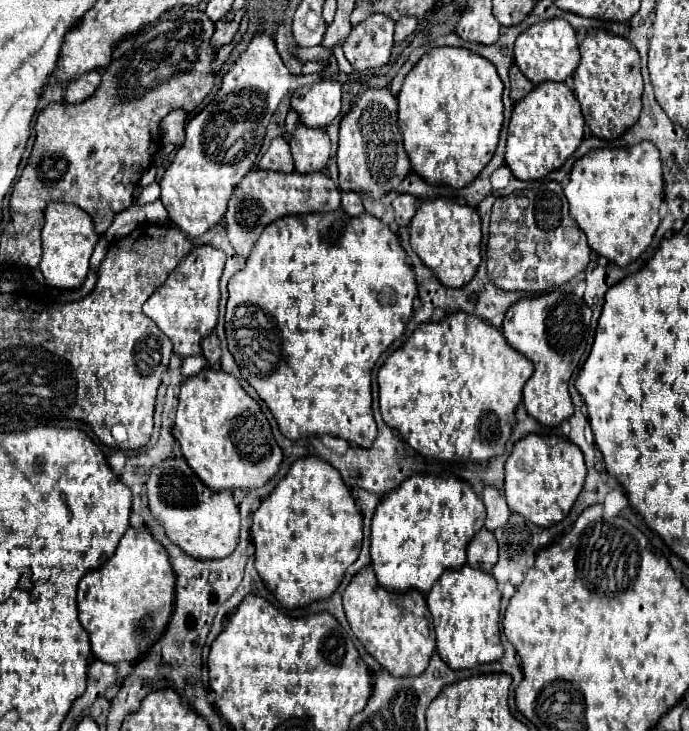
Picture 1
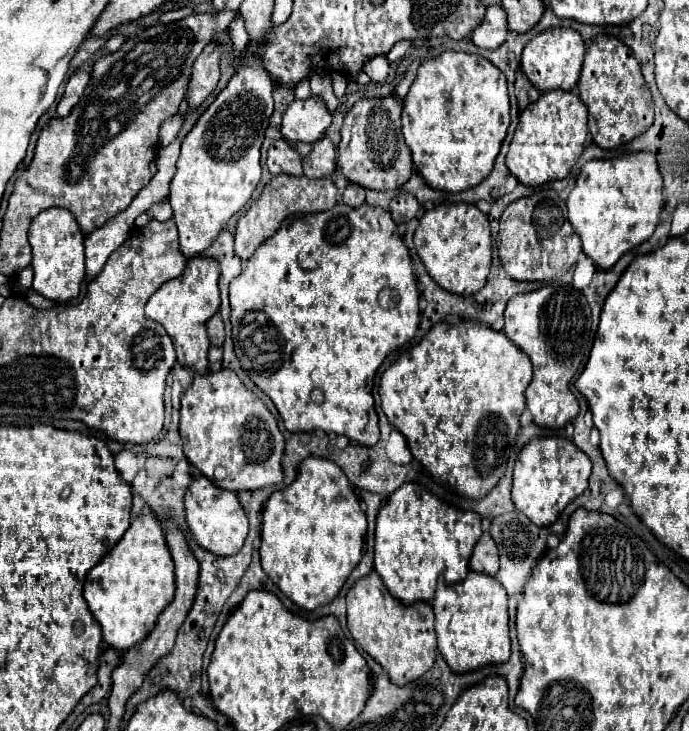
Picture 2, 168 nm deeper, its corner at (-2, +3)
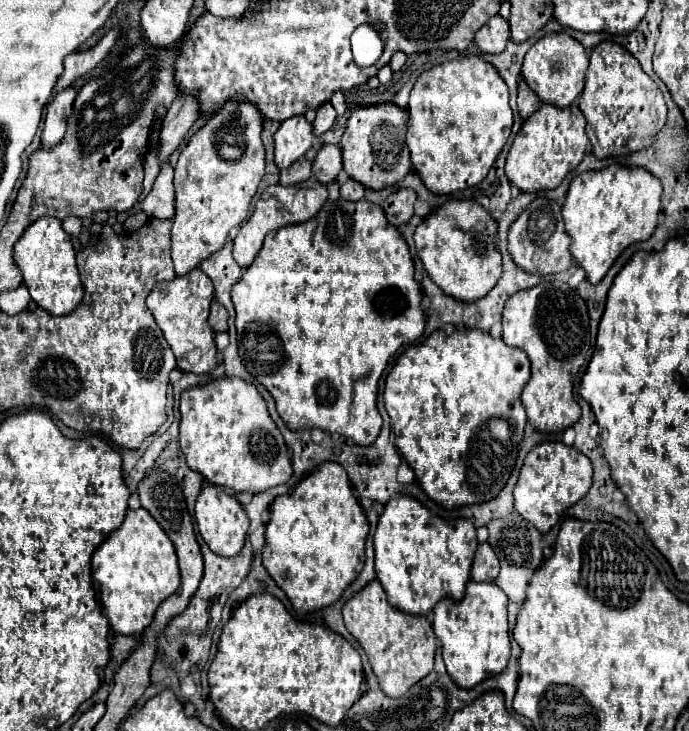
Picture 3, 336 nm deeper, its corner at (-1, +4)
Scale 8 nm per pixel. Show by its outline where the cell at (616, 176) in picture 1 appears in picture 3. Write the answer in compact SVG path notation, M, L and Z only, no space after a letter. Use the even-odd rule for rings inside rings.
M608 166L600 172L578 174L562 206L564 230L570 236L570 252L584 268L590 284L598 284L624 248L648 240L658 226L662 184L642 168Z

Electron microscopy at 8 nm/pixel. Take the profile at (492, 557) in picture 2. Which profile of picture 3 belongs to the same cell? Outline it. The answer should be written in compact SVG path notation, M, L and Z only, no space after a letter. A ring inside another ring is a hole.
M488 542L480 544L476 550L476 556L474 556L470 578L474 582L494 582L498 576L498 570L500 570L498 558L496 558L494 550L490 548L490 544Z

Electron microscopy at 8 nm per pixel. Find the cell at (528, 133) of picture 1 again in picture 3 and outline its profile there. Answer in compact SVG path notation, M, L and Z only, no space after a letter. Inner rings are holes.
M542 104L540 110L524 122L522 130L514 138L514 144L506 158L508 180L520 188L520 192L554 190L588 152L588 136L584 128L586 120L582 112L574 108L554 108L552 104Z

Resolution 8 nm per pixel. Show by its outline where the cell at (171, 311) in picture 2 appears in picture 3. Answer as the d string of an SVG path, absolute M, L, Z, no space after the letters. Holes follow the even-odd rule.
M200 268L190 270L186 276L176 276L172 282L158 282L146 298L146 304L154 314L154 320L158 322L160 330L164 332L164 338L168 340L176 356L178 370L182 372L208 374L218 364L214 332L208 324L208 308L212 298L214 288L210 284L210 278Z

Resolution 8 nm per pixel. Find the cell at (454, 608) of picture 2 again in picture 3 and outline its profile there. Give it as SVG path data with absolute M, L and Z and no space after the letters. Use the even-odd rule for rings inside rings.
M468 582L466 596L460 602L444 598L434 608L434 634L442 644L442 658L450 678L460 688L474 688L484 678L502 672L510 658L510 636L506 616L506 594L492 582Z

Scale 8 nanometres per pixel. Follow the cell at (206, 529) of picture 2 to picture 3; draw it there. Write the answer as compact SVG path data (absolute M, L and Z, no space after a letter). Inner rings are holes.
M204 486L196 500L196 524L202 540L212 552L216 552L218 556L236 556L244 546L250 520L242 504L228 490L218 486Z

